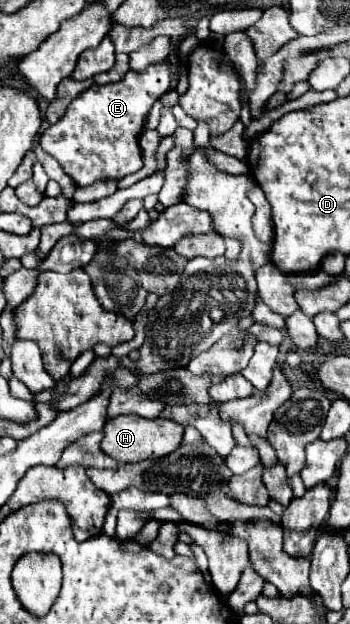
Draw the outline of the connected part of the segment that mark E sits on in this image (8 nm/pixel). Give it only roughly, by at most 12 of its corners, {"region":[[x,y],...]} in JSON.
{"region":[[169,62],[87,88],[39,138],[77,186],[143,168]]}

